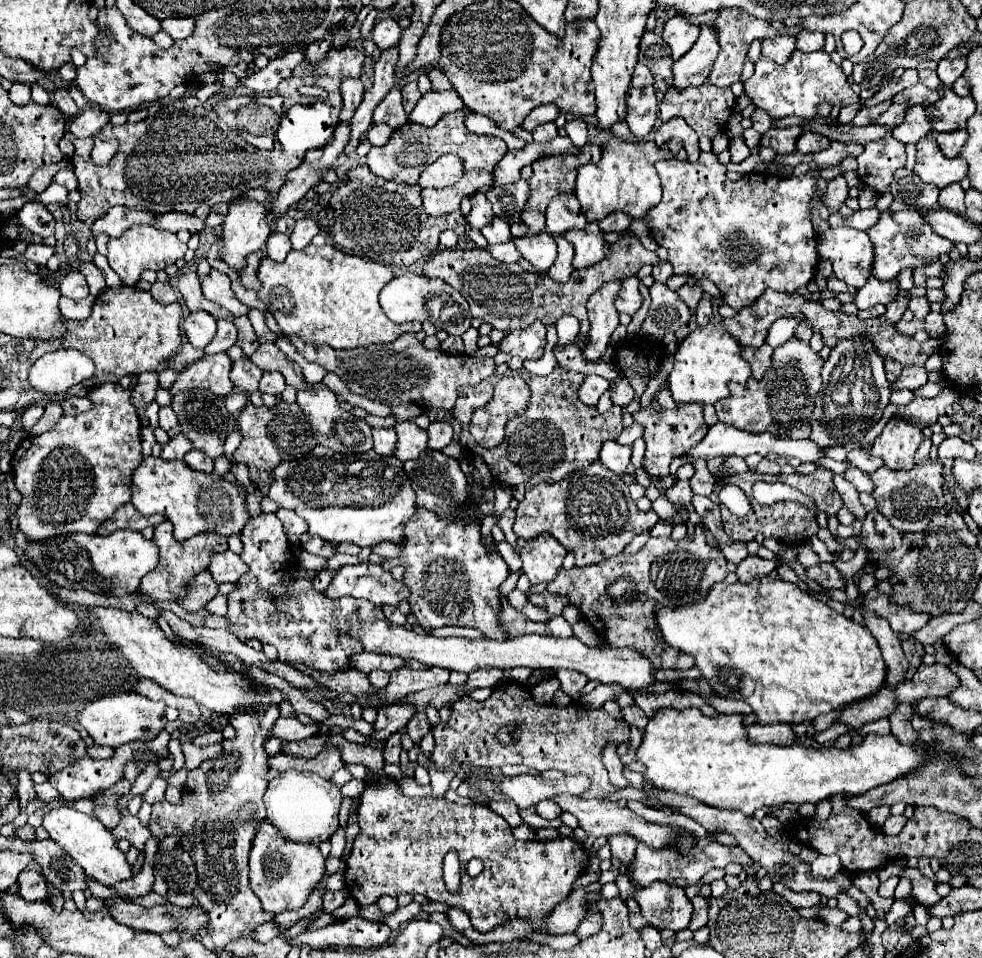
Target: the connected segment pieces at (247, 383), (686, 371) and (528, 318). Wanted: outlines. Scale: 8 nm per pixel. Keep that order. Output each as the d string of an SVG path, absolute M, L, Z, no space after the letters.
M249 359L243 361L235 361L233 369L229 373L231 381L235 383L235 387L243 393L253 393L257 391L257 383L261 379L263 371L259 367L253 367L253 363L249 363Z
M711 321L705 327L697 327L689 333L675 351L675 367L669 375L669 389L677 405L699 403L713 405L723 397L729 397L729 383L745 385L751 377L751 367L741 359L739 343L723 331L719 321Z
M619 237L613 243L613 253L601 263L595 263L589 269L575 269L567 283L557 283L551 277L541 277L537 273L523 271L517 263L501 263L489 255L485 249L445 249L433 255L425 267L423 275L437 277L455 287L471 305L471 315L479 317L483 323L489 323L493 329L509 333L523 329L535 319L553 325L563 315L573 315L579 319L579 341L589 341L589 321L587 321L587 299L605 283L613 279L627 279L637 275L643 265L659 263L657 253L647 251L637 237Z

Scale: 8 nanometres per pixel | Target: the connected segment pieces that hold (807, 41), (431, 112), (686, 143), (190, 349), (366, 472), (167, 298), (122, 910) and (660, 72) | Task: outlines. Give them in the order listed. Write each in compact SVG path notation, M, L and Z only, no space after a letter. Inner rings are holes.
M801 31L801 35L797 35L797 49L803 51L817 51L823 47L825 43L825 33L819 31Z
M455 89L429 91L419 99L417 107L409 113L409 121L421 123L425 127L433 127L443 115L453 113L453 111L461 111L463 107L465 107L465 103L457 95Z
M673 117L671 121L663 123L663 125L655 131L655 143L657 143L657 145L663 145L665 141L669 141L669 139L673 139L673 137L677 137L677 139L683 141L683 149L687 151L687 159L689 159L689 161L697 161L697 157L699 157L699 153L701 153L701 151L699 151L699 145L697 145L699 135L685 123L685 119Z
M185 343L185 345L179 349L179 353L169 359L169 365L175 367L175 369L181 369L181 365L191 365L191 363L203 359L203 357L205 357L205 351L195 349L191 343Z
M317 445L309 455L297 461L285 461L277 469L273 469L273 481L269 485L267 497L279 503L283 509L295 511L301 519L309 525L309 535L317 535L323 541L329 541L333 545L339 543L357 543L359 547L373 547L381 541L401 543L403 541L403 527L409 521L409 517L415 513L415 495L411 489L411 481L407 479L403 471L403 463L397 457L379 457L375 455L371 459L371 465L367 465L359 473L349 473L347 465L353 461L365 459L365 453L335 453L321 445Z
M155 281L155 283L153 283L151 295L153 295L159 303L173 303L173 301L177 301L177 295L175 295L173 287L171 287L169 283L161 283L161 281Z
M123 901L111 905L111 913L119 923L149 933L177 931L179 935L189 933L191 937L195 937L209 923L207 911L199 905L185 909L185 907L165 903L165 905L155 905L151 909L145 909L135 903Z
M645 31L639 45L639 63L647 65L655 77L655 87L667 91L673 85L673 57L665 51L665 41L657 31Z

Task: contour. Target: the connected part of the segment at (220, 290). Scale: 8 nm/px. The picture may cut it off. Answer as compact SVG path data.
M213 269L213 271L209 273L209 277L201 279L201 289L203 289L205 299L209 299L209 301L213 301L213 303L219 303L219 305L225 307L233 317L247 315L249 307L235 297L235 291L233 291L231 281L229 281L227 275L223 275L223 273L219 273L219 271Z

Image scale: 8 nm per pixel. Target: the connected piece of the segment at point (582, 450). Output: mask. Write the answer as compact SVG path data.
M557 367L547 377L529 377L529 373L523 369L519 371L519 375L531 387L529 407L509 419L503 443L493 449L477 449L497 483L509 487L525 485L525 489L537 485L539 479L545 483L557 483L569 473L597 461L601 445L621 435L621 407L613 407L611 411L601 415L595 407L579 401L577 391L585 379L581 373L571 373Z

